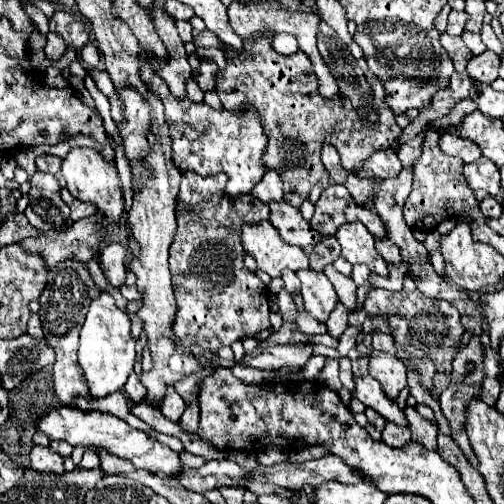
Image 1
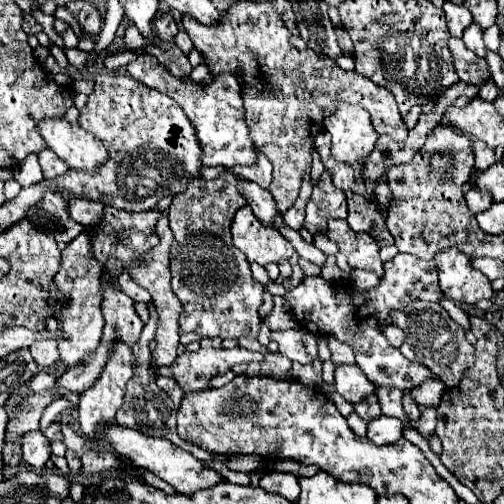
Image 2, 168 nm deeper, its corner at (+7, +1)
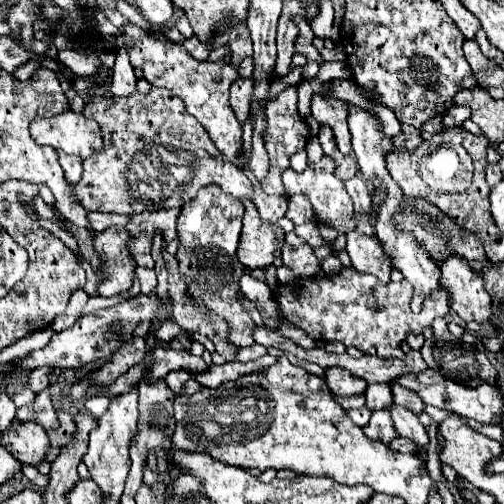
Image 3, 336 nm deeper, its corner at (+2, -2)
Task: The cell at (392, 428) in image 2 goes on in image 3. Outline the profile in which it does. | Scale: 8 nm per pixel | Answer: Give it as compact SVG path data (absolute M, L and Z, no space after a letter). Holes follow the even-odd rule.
M380 409L374 411L368 425L364 427L364 433L374 439L374 441L382 441L382 443L390 443L398 437L398 433L394 433L394 425L390 419L390 411L388 409Z

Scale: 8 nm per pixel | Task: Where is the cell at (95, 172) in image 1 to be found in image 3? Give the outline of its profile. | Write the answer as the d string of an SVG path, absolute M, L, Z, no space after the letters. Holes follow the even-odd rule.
M74 111L50 119L36 119L30 125L30 135L40 145L52 145L58 151L76 153L82 159L102 151L100 127Z

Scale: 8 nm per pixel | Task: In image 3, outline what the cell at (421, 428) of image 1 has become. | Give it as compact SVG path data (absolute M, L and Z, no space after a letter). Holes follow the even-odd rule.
M392 385L392 395L394 395L394 403L396 405L402 405L406 409L410 409L412 413L420 415L422 409L424 409L424 401L410 389L402 387L402 385Z

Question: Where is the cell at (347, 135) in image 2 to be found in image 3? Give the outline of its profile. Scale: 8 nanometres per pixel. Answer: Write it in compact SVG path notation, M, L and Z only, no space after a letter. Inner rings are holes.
M314 95L310 109L312 109L312 117L318 123L328 125L334 131L336 145L338 145L340 153L342 155L352 155L352 149L350 149L350 131L348 131L348 125L346 125L348 105L344 101L332 99L332 97Z

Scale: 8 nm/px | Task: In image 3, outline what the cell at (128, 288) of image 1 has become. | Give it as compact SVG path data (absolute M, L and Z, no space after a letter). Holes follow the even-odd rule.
M138 267L136 269L136 277L140 281L142 293L152 293L154 291L154 287L156 287L156 273L154 273L154 269L142 269L142 267Z

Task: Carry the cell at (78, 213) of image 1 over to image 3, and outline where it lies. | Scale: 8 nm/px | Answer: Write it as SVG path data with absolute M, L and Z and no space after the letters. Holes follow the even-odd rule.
M88 213L88 221L90 221L90 229L94 233L112 227L112 225L126 225L128 223L128 215L112 215L112 213Z

